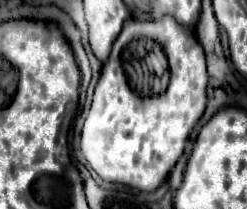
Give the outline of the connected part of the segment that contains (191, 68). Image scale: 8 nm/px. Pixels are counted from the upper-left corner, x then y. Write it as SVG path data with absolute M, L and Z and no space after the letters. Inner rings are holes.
M170 16L158 22L126 20L118 40L114 42L110 58L104 62L92 108L84 122L80 144L84 158L106 182L126 184L144 192L156 190L182 156L192 128L204 114L207 86L204 50L188 28L184 30ZM138 36L150 36L150 40L158 40L162 48L166 48L170 84L162 88L158 96L138 96L138 92L132 92L130 80L126 80L126 44Z

